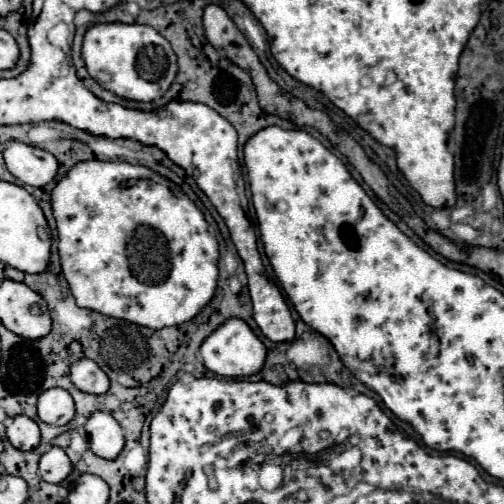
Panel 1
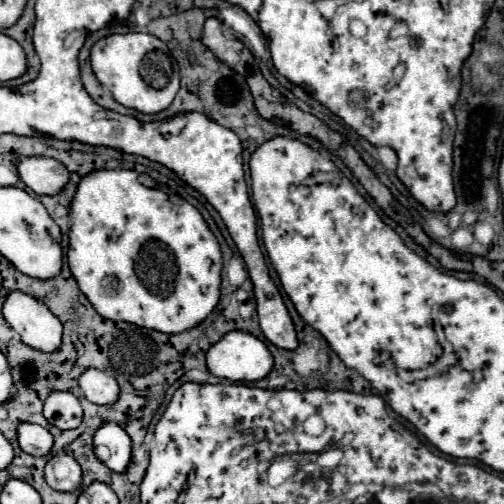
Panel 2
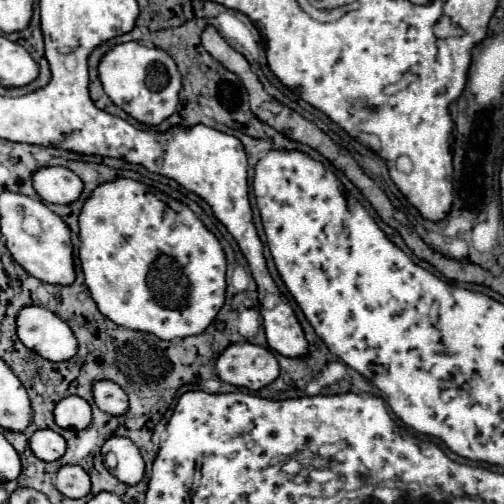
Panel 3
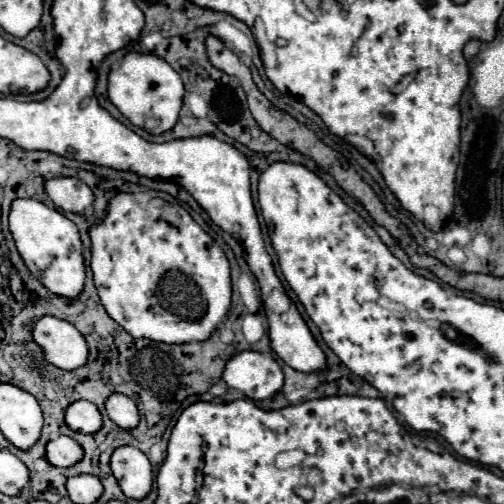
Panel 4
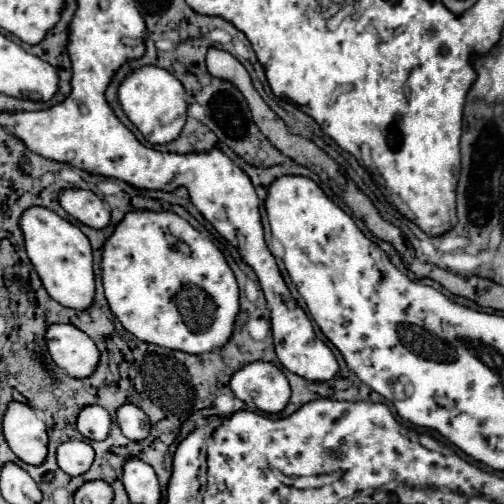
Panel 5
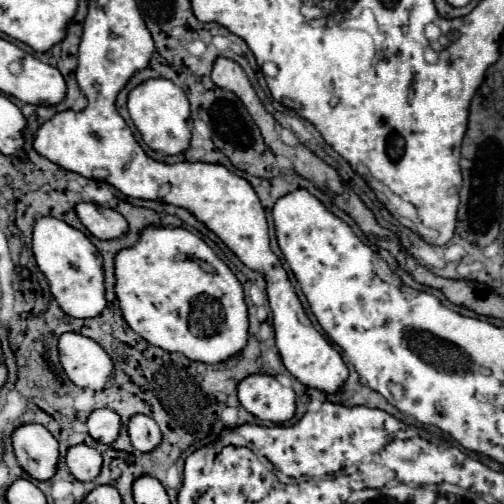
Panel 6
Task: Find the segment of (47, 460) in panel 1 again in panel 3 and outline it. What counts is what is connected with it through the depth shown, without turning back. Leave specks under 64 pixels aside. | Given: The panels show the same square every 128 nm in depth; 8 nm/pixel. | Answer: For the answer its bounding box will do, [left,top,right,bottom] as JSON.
[56,466,90,498]

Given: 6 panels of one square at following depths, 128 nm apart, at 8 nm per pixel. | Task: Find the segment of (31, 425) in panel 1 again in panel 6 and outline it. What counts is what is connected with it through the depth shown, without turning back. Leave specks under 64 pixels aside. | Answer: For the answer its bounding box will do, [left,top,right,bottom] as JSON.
[66,444,102,482]

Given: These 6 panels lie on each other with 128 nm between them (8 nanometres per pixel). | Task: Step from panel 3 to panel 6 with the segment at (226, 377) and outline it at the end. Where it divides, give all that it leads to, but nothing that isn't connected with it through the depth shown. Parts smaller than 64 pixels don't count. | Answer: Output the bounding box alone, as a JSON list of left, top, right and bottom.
[240,374,296,424]

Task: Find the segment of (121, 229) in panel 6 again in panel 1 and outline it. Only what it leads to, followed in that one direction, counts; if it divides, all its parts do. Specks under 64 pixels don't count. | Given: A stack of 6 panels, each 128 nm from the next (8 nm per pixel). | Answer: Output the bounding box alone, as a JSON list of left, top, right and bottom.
[4,142,58,188]

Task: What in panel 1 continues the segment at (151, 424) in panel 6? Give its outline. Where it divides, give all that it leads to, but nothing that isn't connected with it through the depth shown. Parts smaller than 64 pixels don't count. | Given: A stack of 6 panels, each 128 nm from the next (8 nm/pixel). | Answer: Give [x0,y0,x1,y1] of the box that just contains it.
[70,360,110,394]

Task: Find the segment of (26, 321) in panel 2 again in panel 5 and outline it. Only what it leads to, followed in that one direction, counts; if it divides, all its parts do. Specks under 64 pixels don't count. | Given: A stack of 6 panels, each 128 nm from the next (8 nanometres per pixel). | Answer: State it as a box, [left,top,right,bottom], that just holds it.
[46,324,100,378]

